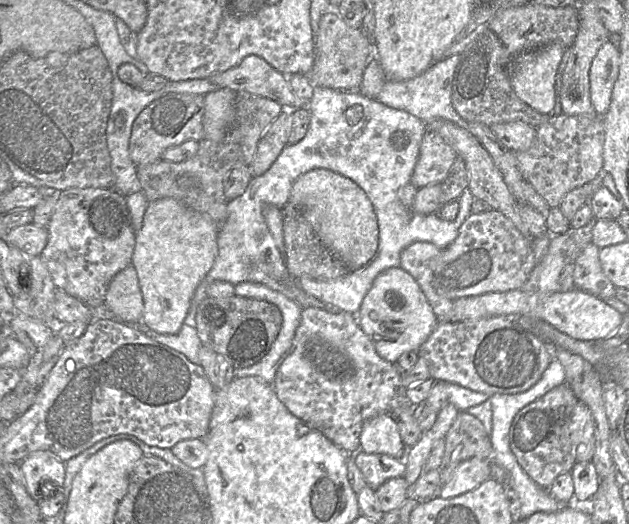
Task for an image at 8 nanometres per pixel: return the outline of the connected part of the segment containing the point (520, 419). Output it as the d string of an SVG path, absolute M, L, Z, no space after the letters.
M564 383L525 406L518 412L513 420L509 433L511 451L523 470L540 487L549 490L554 480L560 474L570 473L573 466L577 463L575 450L570 440L569 426L574 408L578 402L579 399L573 389L569 384Z

